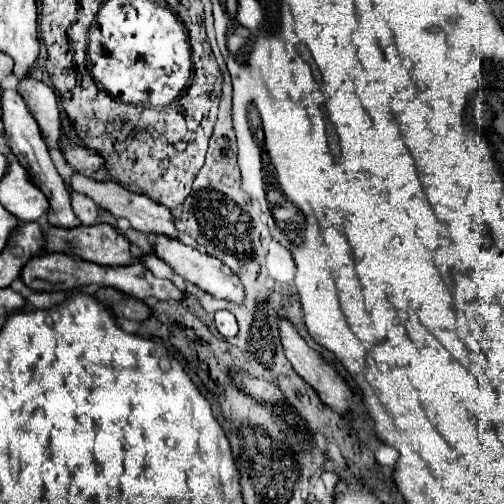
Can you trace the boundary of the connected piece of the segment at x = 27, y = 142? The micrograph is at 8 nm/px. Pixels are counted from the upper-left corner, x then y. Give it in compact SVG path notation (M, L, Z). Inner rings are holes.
M1 90L1 108L3 108L1 122L3 122L3 132L5 132L7 146L17 156L17 160L23 164L23 168L27 168L27 172L33 178L33 182L41 188L41 192L47 196L47 200L51 204L51 208L47 212L49 224L51 226L57 226L57 228L77 228L81 222L79 222L79 218L71 210L69 190L65 188L61 176L57 174L57 170L53 166L53 160L49 156L49 148L45 146L45 140L41 138L39 124L31 116L31 112L27 110L25 100L21 100L21 96L19 96L17 90Z

